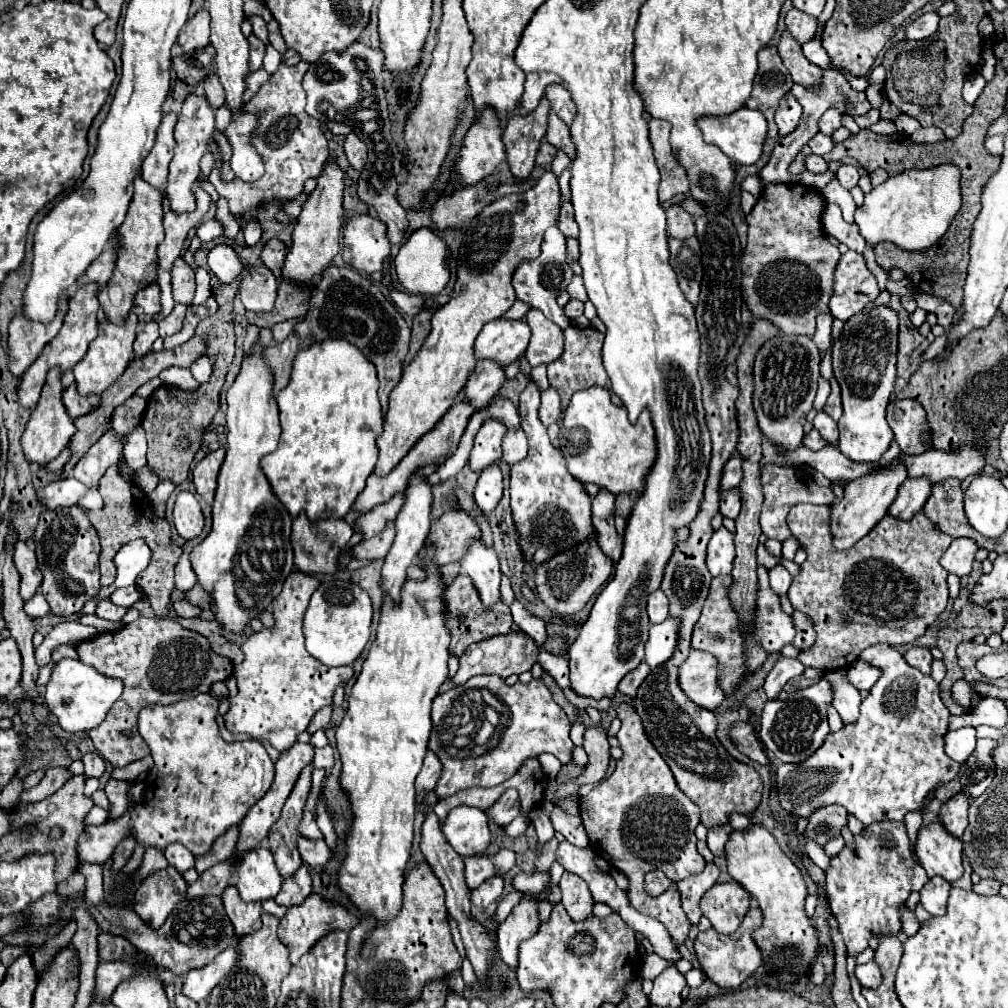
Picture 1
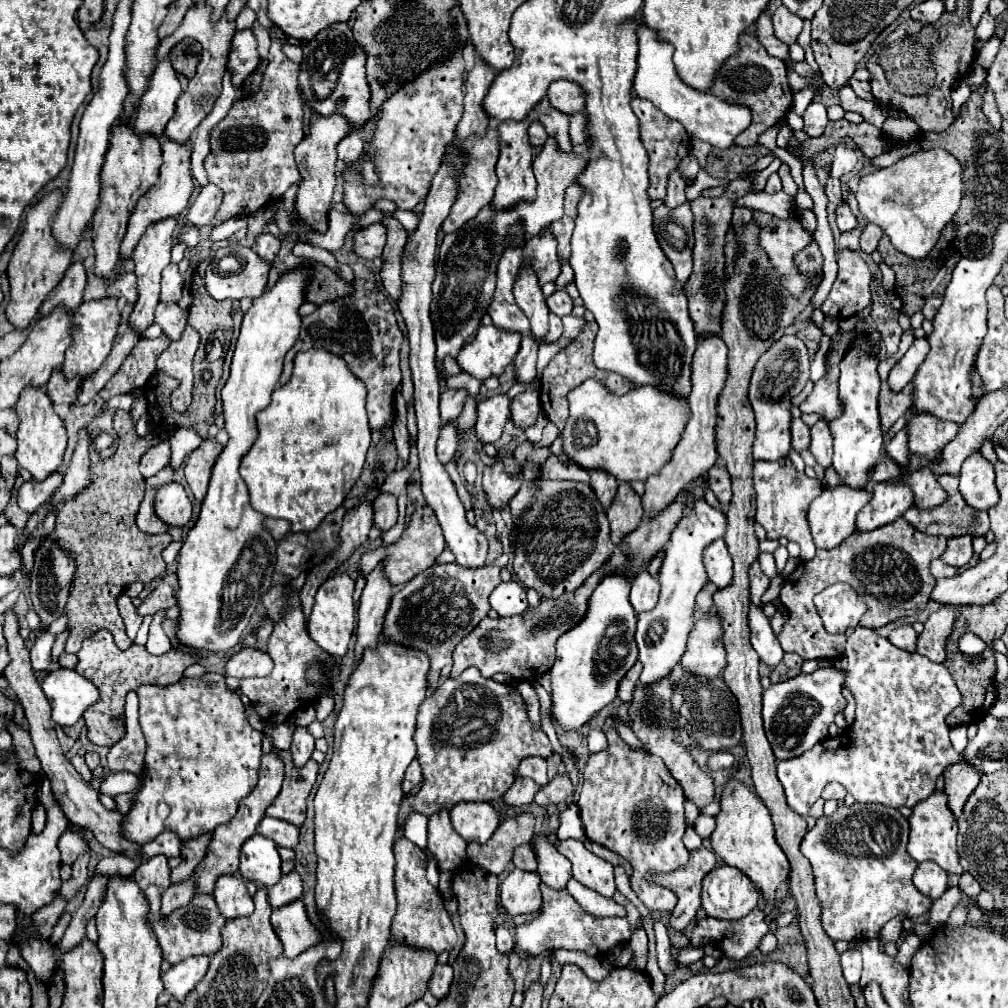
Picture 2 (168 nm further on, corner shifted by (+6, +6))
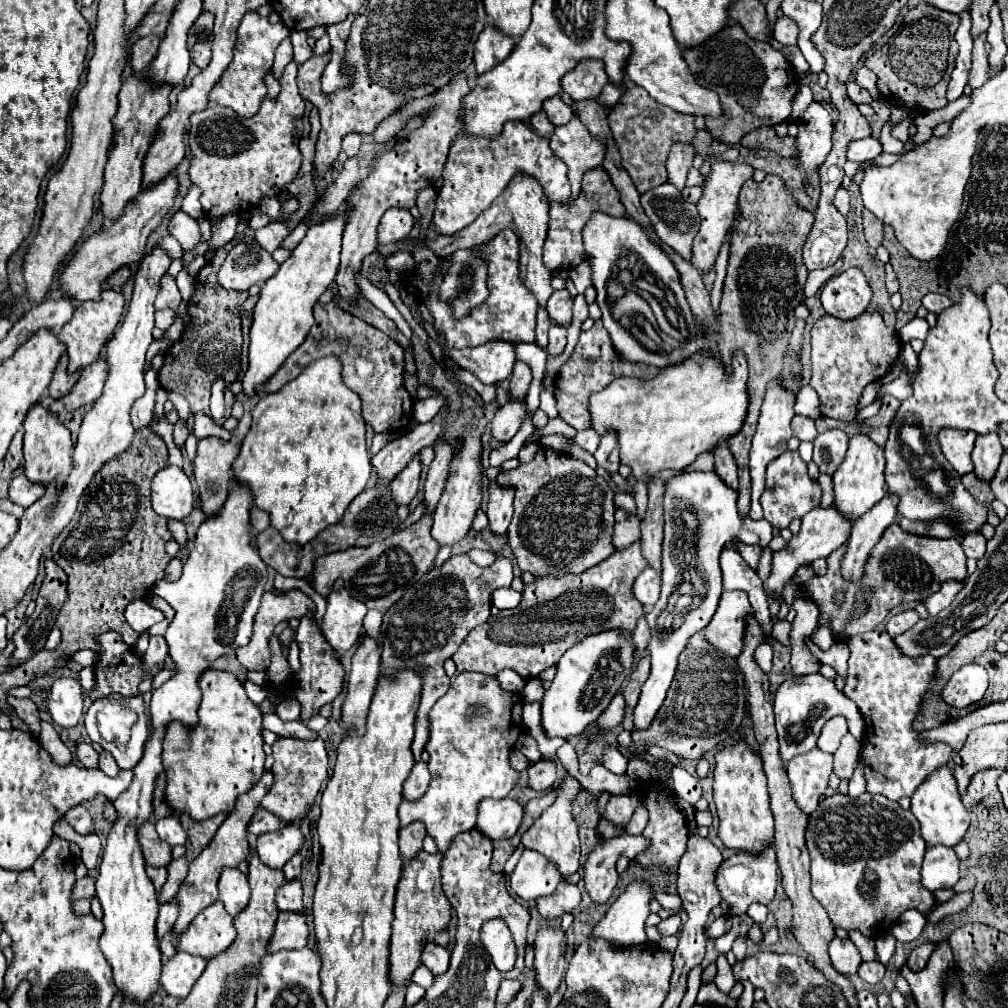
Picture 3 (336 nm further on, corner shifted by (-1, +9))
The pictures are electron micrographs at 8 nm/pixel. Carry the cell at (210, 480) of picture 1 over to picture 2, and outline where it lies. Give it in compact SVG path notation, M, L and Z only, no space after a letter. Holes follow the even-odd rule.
M204 440L186 460L186 466L184 466L186 482L198 502L202 502L206 496L210 472L220 452L222 452L222 444L218 444L216 440Z

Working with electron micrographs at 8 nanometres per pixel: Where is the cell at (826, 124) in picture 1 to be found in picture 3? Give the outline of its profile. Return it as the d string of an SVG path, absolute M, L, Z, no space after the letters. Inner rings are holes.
M813 101L803 113L803 117L797 121L797 125L799 125L797 159L801 161L807 173L813 173L831 151L833 119L819 101Z

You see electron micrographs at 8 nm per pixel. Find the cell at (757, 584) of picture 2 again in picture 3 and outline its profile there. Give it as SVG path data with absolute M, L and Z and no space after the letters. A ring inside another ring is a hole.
M739 543L739 553L741 553L743 559L751 565L751 569L757 569L763 549L761 549L759 545L745 545L745 543Z

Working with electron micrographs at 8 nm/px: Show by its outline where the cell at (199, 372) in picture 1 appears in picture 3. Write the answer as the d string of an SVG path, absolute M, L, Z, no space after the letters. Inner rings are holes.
M170 308L158 310L155 312L155 326L159 327L161 331L167 331L167 327L173 325L175 317L177 317L177 311L175 310Z

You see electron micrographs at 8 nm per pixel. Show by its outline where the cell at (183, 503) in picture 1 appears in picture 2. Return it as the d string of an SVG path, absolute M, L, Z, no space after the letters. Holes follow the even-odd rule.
M168 482L156 492L154 512L168 526L186 526L192 516L192 504L186 490L178 482Z

